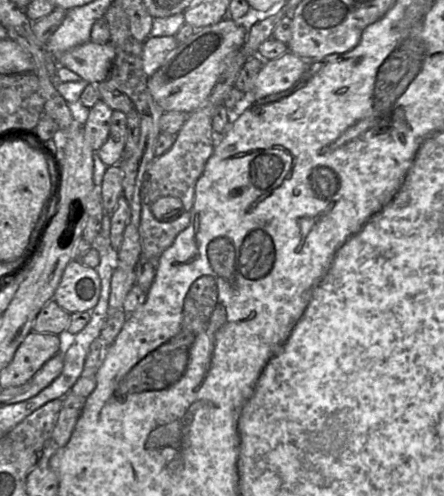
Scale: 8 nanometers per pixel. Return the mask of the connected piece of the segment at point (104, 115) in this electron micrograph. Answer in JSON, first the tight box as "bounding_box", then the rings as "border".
{"bounding_box":[84,100,113,152],"border":[[[99,100],[85,114],[84,136],[94,152],[97,152],[108,138],[112,113],[113,110],[105,102]]]}

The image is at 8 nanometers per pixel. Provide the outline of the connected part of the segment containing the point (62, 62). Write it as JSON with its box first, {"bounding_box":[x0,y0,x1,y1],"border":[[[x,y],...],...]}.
{"bounding_box":[53,41,117,84],"border":[[[88,41],[59,55],[54,55],[53,57],[58,66],[68,68],[78,74],[83,80],[91,84],[100,83],[108,78],[116,54],[117,49],[110,42],[105,44],[97,44],[92,41]]]}

